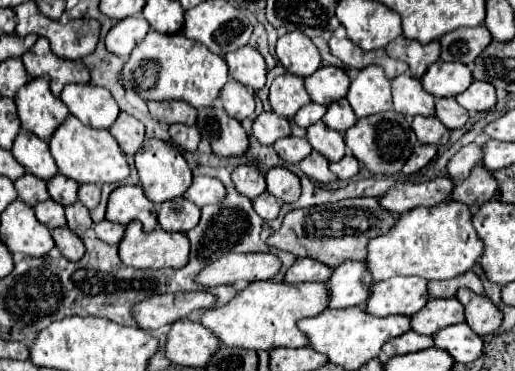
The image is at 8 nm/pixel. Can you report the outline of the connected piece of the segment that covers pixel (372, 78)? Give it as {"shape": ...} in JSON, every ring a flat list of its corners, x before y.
{"shape":[[369,65,359,71,351,81,347,101,351,103,357,117,369,117,381,111,389,111,391,103,391,81,385,77,379,65]]}

